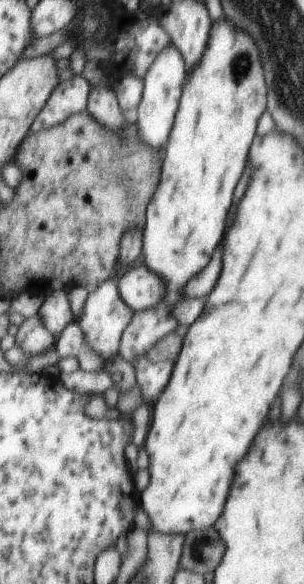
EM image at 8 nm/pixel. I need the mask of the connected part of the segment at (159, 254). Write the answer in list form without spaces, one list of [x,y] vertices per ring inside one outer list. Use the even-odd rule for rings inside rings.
[[[228,18],[213,23],[213,37],[210,40],[209,51],[206,52],[202,65],[194,71],[189,71],[184,95],[180,101],[180,109],[176,115],[176,123],[172,127],[168,147],[165,149],[165,160],[161,172],[161,184],[153,201],[147,209],[147,219],[144,228],[144,245],[142,251],[143,263],[146,267],[160,275],[166,283],[166,295],[158,301],[156,307],[136,311],[134,318],[121,340],[120,357],[136,365],[138,357],[149,357],[160,341],[165,340],[178,327],[178,321],[171,312],[173,305],[184,301],[182,289],[188,281],[192,281],[212,261],[214,251],[218,249],[230,207],[234,203],[234,191],[246,171],[248,151],[252,141],[258,135],[258,123],[262,113],[267,111],[269,102],[269,87],[265,79],[265,66],[262,65],[260,49],[256,39],[244,29],[234,27]]]

